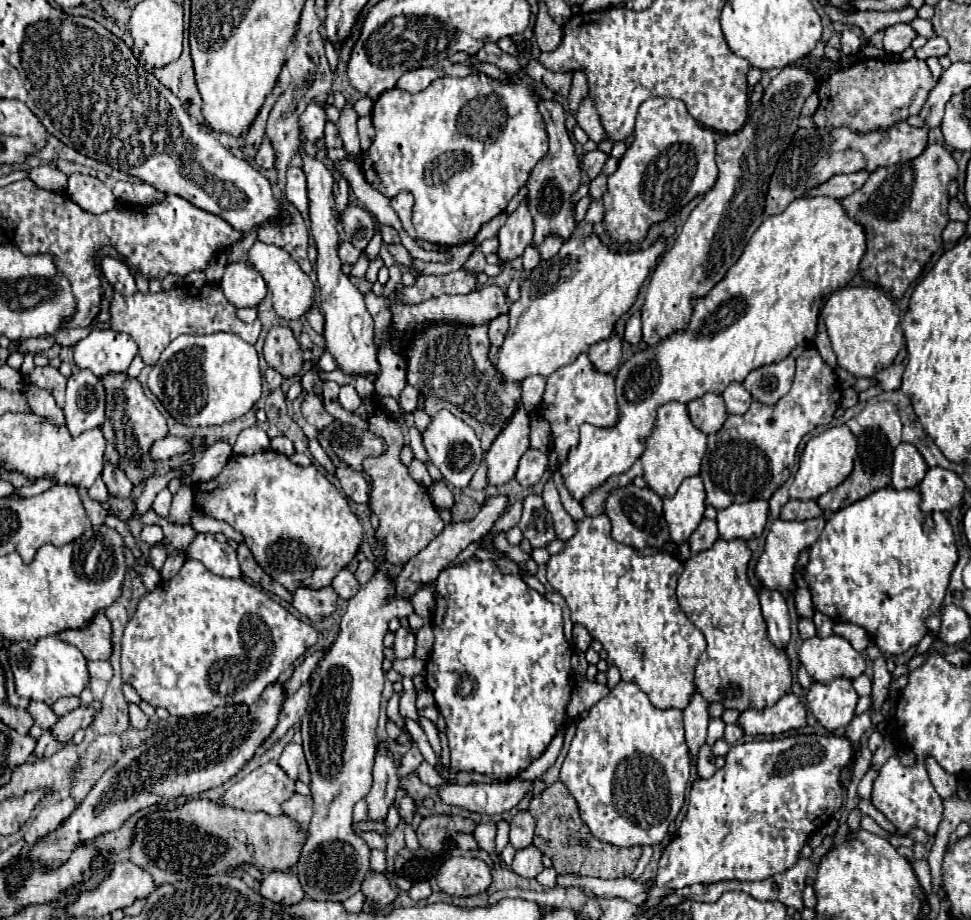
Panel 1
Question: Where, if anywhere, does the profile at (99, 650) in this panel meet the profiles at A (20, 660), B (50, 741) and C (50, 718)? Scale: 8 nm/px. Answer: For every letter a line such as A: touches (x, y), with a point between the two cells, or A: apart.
A: touches (73, 646)
B: apart
C: apart

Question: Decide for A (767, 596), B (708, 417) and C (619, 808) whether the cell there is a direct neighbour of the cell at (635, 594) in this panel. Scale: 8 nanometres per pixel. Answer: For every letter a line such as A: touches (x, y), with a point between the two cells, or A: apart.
A: apart
B: apart
C: touches (649, 698)

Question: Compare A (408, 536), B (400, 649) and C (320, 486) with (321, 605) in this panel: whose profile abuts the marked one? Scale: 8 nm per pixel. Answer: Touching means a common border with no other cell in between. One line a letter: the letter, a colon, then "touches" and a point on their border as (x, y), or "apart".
A: apart
B: apart
C: touches (309, 588)

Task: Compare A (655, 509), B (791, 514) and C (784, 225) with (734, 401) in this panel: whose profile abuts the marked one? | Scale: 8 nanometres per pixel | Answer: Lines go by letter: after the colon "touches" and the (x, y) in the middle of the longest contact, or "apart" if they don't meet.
A: apart
B: apart
C: touches (731, 382)

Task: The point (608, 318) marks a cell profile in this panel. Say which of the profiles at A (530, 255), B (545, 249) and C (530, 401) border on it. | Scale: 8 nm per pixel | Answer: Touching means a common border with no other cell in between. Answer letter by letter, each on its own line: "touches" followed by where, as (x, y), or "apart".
A: touches (533, 268)
B: touches (554, 254)
C: touches (531, 375)

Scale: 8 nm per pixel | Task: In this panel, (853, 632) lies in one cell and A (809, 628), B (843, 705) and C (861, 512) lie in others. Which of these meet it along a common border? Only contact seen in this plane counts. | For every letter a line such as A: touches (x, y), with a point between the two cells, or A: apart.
A: apart
B: apart
C: touches (859, 626)

